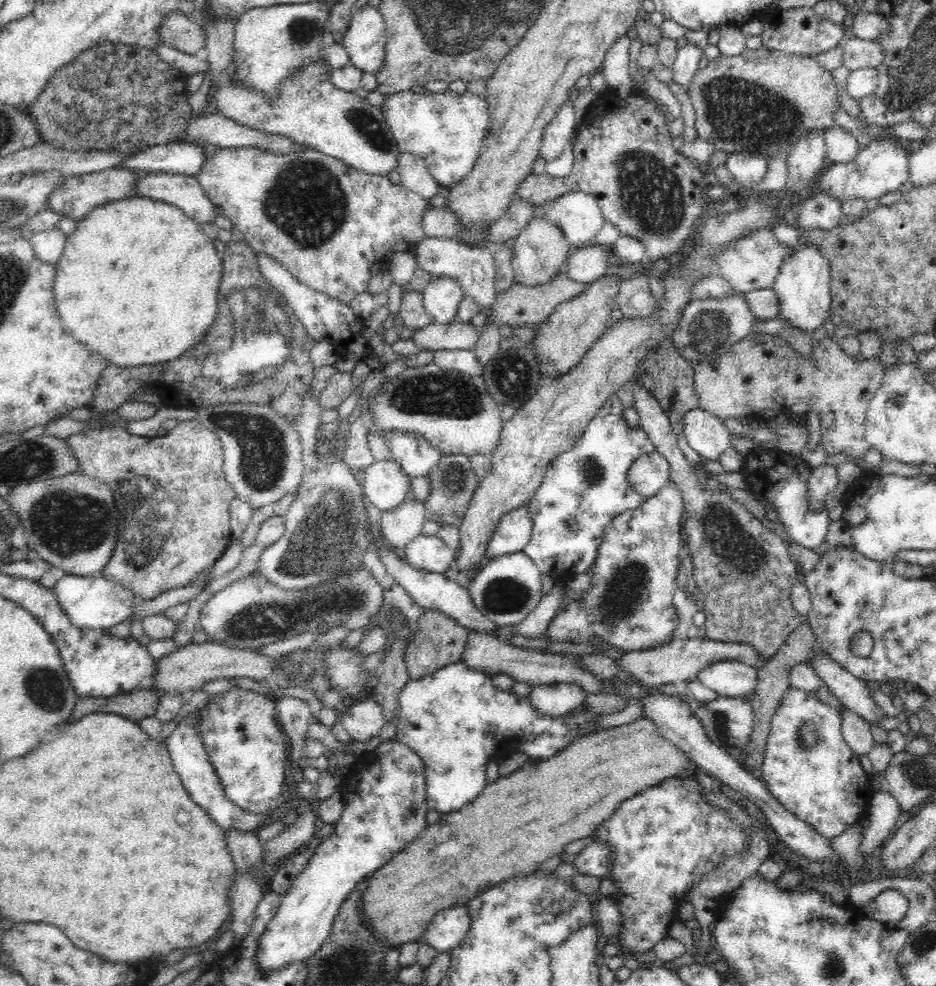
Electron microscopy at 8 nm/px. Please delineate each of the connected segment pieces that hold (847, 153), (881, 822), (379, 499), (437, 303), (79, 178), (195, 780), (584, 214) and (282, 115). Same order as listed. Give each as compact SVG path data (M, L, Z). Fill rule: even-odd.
M842 127L828 128L823 135L827 162L850 162L858 156L859 148L856 137Z
M886 790L876 791L871 800L868 815L871 823L865 837L859 844L859 853L864 857L876 854L890 836L894 825L898 824L901 809L896 800Z
M391 459L375 461L365 468L365 498L382 513L394 510L412 493L410 479L402 467Z
M440 275L423 290L423 306L433 321L438 324L450 324L457 320L457 311L464 294L462 285L456 278Z
M114 167L100 170L100 172L65 177L60 183L60 186L56 186L56 190L52 190L52 194L48 196L45 210L56 213L62 219L67 218L72 221L80 220L86 214L90 214L92 210L106 203L134 197L136 195L134 193L136 180L138 180L136 173L130 173L128 170L115 169Z
M195 712L189 718L182 721L179 726L171 733L170 736L164 739L162 744L165 745L169 752L171 763L174 770L177 772L182 786L186 788L188 796L200 806L204 808L204 812L223 830L236 830L238 832L251 832L257 827L262 820L266 818L265 814L258 816L250 814L237 806L234 806L224 795L224 790L220 785L220 780L216 776L203 746L196 732L196 724L198 724L198 712Z
M572 192L550 202L547 220L561 230L572 249L588 247L604 226L604 216L592 194Z
M326 61L314 62L306 68L302 68L300 72L296 72L294 76L290 74L280 84L280 92L278 92L276 102L271 102L269 98L265 98L259 92L254 92L249 88L231 86L229 83L218 88L212 99L218 107L218 114L222 114L224 117L230 117L238 123L266 131L266 133L280 133L290 137L310 149L344 161L346 166L352 167L353 170L360 173L389 178L392 172L398 169L398 158L400 158L402 151L396 143L394 133L390 131L390 127L386 123L384 113L381 109L368 104L366 99L360 99L352 92L344 92L336 88L329 79L330 70L330 65Z

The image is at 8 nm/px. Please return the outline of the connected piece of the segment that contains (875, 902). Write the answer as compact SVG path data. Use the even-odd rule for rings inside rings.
M889 889L878 894L860 908L868 920L883 924L886 928L898 928L907 913L907 898L896 889Z

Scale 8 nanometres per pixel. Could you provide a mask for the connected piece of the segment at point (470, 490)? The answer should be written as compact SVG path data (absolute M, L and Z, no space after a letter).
M442 453L439 462L428 471L427 477L430 480L430 491L423 502L425 520L434 520L439 526L460 526L480 480L472 468L470 458L464 454Z

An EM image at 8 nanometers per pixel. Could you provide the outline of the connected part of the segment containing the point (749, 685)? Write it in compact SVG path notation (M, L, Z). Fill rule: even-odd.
M721 661L706 666L697 680L718 697L745 698L755 692L757 670L739 661Z

